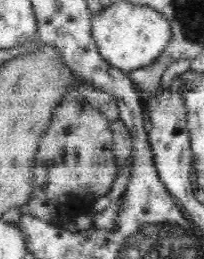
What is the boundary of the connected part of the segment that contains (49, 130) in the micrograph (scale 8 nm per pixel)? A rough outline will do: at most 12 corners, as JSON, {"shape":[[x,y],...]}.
{"shape":[[52,111],[20,207],[51,225],[93,213],[117,179],[112,122]]}

